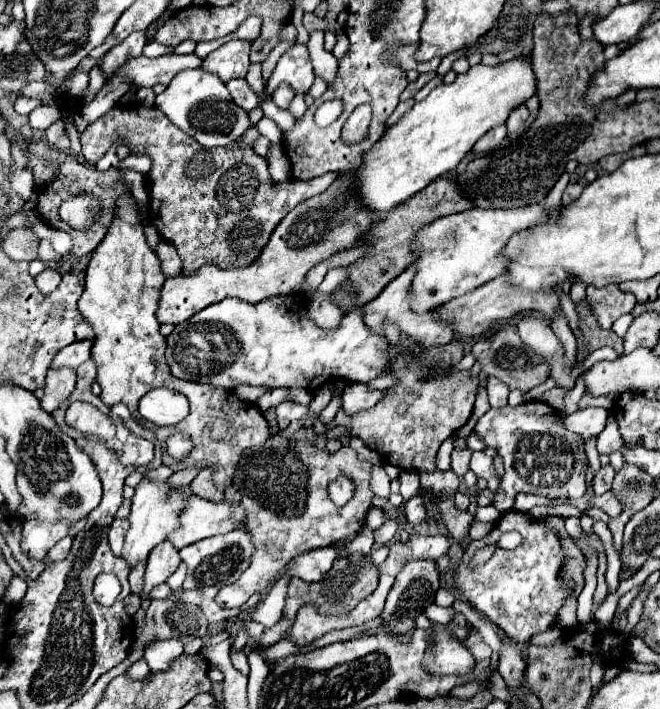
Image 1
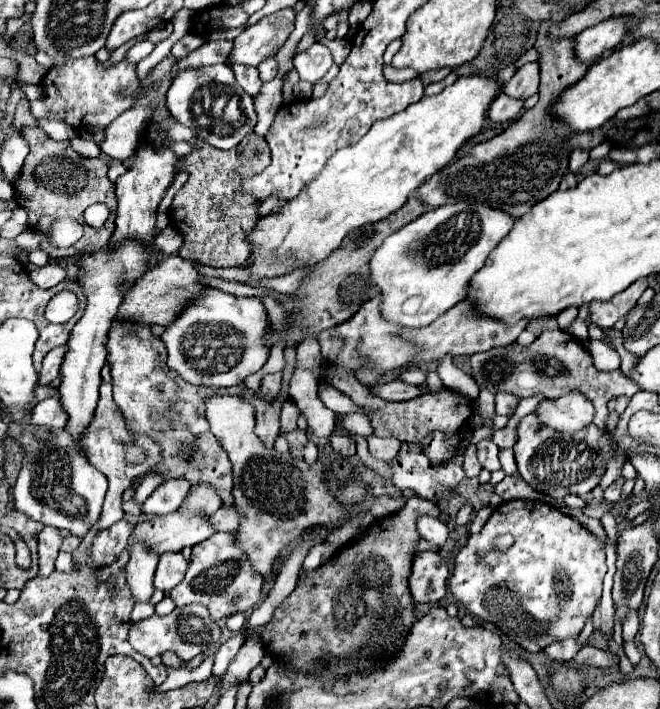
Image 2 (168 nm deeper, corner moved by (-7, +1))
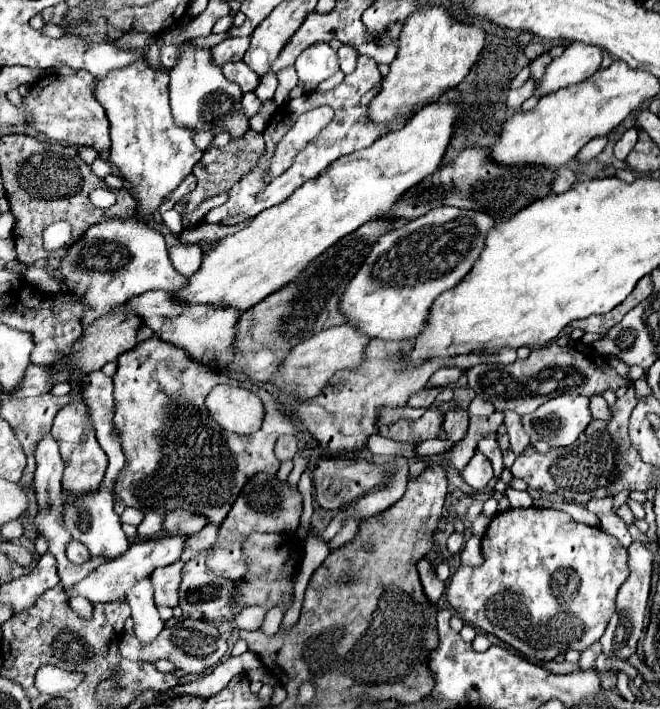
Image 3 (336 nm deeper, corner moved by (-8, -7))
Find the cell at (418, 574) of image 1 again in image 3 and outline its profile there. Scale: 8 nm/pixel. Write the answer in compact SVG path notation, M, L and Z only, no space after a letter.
M423 558L423 560L417 562L417 570L419 570L423 592L425 592L427 600L431 604L437 604L439 598L441 598L441 594L443 594L443 590L445 590L445 584L437 578L437 574L435 574L435 570L433 570L433 566L431 566L431 562L427 558Z

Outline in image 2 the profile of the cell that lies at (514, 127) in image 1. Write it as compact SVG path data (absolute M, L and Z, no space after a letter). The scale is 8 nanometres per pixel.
M538 62L524 64L514 74L514 78L504 86L504 92L508 96L512 96L512 98L526 100L528 96L538 92L538 80L540 80L540 66L538 66Z

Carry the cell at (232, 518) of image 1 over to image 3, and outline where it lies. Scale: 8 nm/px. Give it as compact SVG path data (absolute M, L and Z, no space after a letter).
M173 534L173 536L163 536L163 538L151 538L151 540L135 540L129 544L127 552L121 554L115 560L109 560L107 564L103 564L103 568L97 568L95 572L91 572L87 578L83 578L81 582L75 584L73 592L67 592L67 596L85 596L89 602L111 602L111 600L119 600L125 596L125 592L143 576L149 576L155 568L159 566L167 566L173 564L181 558L185 546L185 536Z

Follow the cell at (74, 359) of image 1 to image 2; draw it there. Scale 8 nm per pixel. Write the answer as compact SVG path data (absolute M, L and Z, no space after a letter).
M66 346L62 348L54 348L44 360L42 360L42 368L38 372L38 386L46 386L50 384L54 378L60 376L60 364L62 364L62 356L66 354Z

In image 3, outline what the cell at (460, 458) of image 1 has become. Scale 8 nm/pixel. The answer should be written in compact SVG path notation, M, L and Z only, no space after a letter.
M475 452L475 456L469 460L469 464L465 466L465 470L461 472L463 480L475 488L475 490L483 490L487 486L487 482L493 478L493 468L491 462L481 454Z

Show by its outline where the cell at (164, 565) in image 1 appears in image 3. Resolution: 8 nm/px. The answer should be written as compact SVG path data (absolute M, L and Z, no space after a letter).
M175 562L163 568L157 568L151 574L151 582L155 588L155 604L159 606L177 606L177 592L181 584L183 562Z

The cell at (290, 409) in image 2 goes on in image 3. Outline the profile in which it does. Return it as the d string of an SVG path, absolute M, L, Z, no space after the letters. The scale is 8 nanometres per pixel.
M281 436L275 444L275 454L279 460L291 460L297 454L297 438L295 436Z

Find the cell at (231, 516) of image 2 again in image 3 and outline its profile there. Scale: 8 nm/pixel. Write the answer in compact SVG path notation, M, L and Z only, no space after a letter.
M207 524L207 526L199 532L199 536L189 538L189 540L185 542L185 550L183 550L181 560L187 562L187 560L191 560L191 556L193 556L195 552L201 552L201 550L211 548L211 546L215 544L215 540L217 540L217 532L219 532L219 524Z

